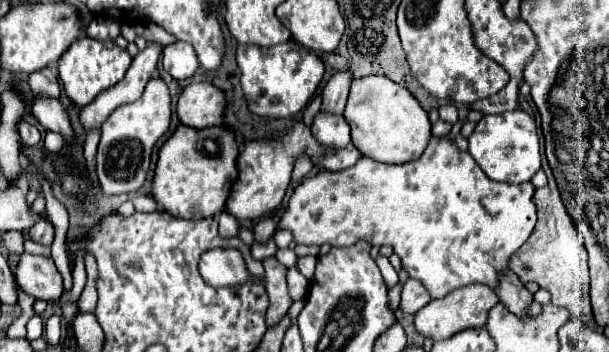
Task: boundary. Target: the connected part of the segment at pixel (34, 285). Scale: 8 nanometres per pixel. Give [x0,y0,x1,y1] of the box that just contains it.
[18,254,64,300]

